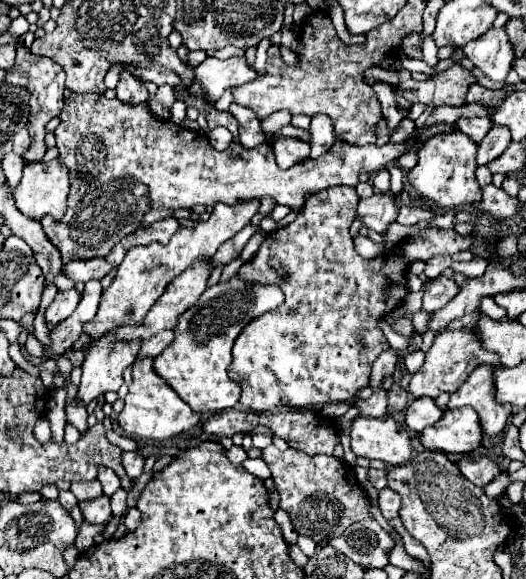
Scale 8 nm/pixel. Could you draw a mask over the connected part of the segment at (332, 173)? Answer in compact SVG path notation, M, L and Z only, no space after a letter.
M71 93L67 99L65 99L65 107L59 115L61 123L59 127L55 129L54 135L57 137L57 149L59 149L59 161L69 169L69 175L71 175L71 191L69 191L69 203L67 205L67 213L65 217L51 227L45 225L45 233L47 237L51 239L51 243L61 251L61 257L63 257L63 265L67 265L69 261L73 259L93 259L93 257L105 257L105 253L109 253L109 249L113 245L117 245L117 241L121 241L121 237L149 225L149 221L161 221L169 215L173 215L175 209L185 209L185 207L193 207L193 205L215 205L215 203L241 203L241 201L251 201L251 199L263 199L263 197L271 197L275 203L279 205L291 205L291 209L301 209L303 207L303 197L309 193L317 193L321 189L329 189L333 185L351 185L355 187L359 183L359 175L361 173L377 173L381 169L385 169L387 165L395 163L401 155L407 153L405 145L409 145L409 141L403 141L403 143L385 143L385 145L363 145L363 147L357 147L357 145L349 145L349 143L333 143L333 147L329 149L329 153L325 153L325 157L319 157L319 159L307 159L303 161L301 165L293 165L293 169L281 169L277 167L277 161L273 157L273 147L269 143L265 145L259 145L255 149L243 149L239 143L231 143L225 151L215 151L211 147L211 143L207 141L207 137L201 133L201 131L191 131L191 129L183 129L181 125L173 123L173 121L163 121L163 119L155 119L155 115L149 111L147 103L139 103L139 105L131 105L131 103L123 103L119 101L117 97L113 99L107 99L103 93Z

